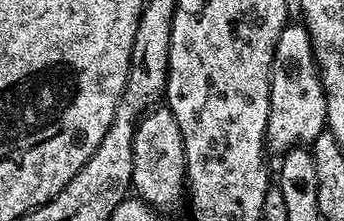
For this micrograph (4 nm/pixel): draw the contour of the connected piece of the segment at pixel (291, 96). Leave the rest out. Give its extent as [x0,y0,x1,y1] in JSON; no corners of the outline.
[266,23,326,155]

